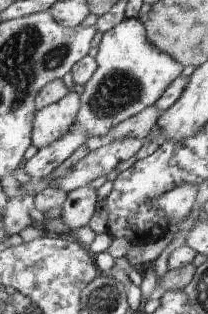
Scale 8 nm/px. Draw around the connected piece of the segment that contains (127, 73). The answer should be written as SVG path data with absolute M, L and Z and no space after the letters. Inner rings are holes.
M139 17L125 18L119 25L100 36L99 44L99 67L84 86L85 91L81 95L82 108L76 126L66 137L48 145L26 162L25 168L30 176L49 177L70 156L74 156L82 145L87 145L88 140L94 137L106 138L113 128L155 105L186 70L185 64L151 42L146 23Z

